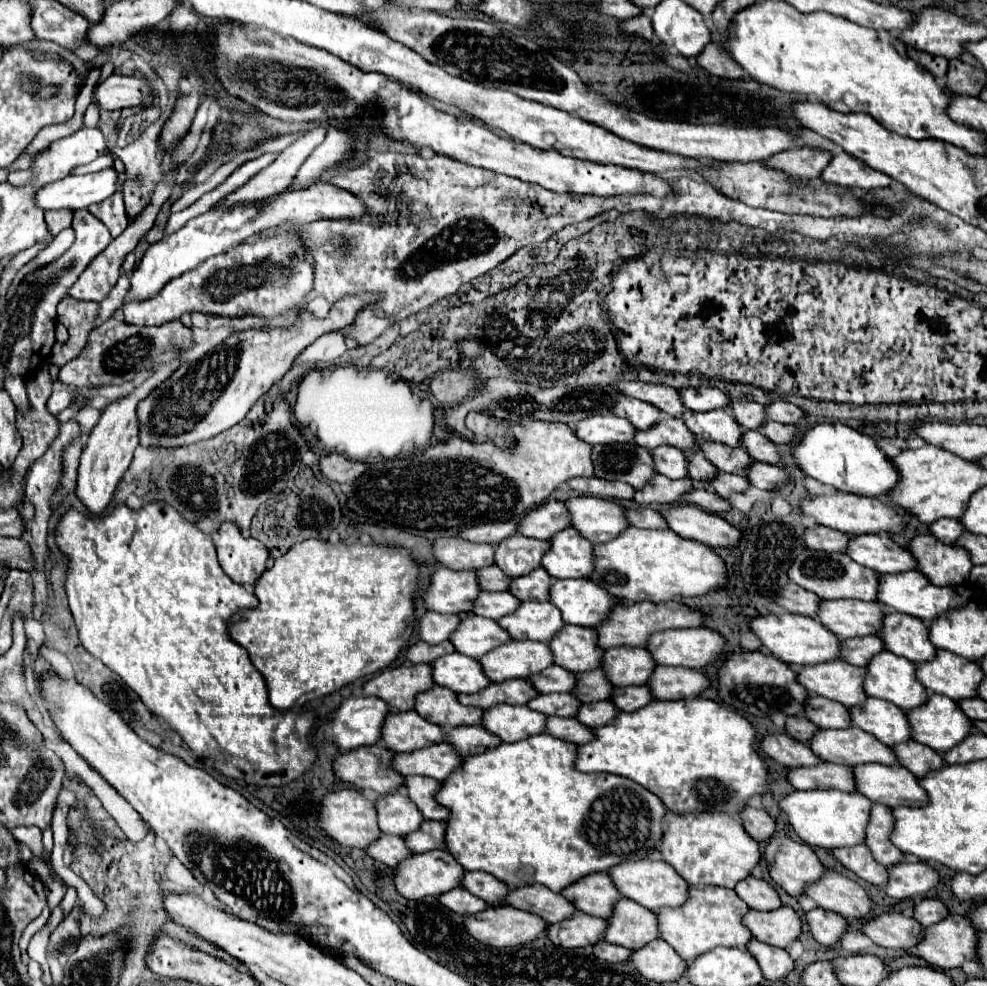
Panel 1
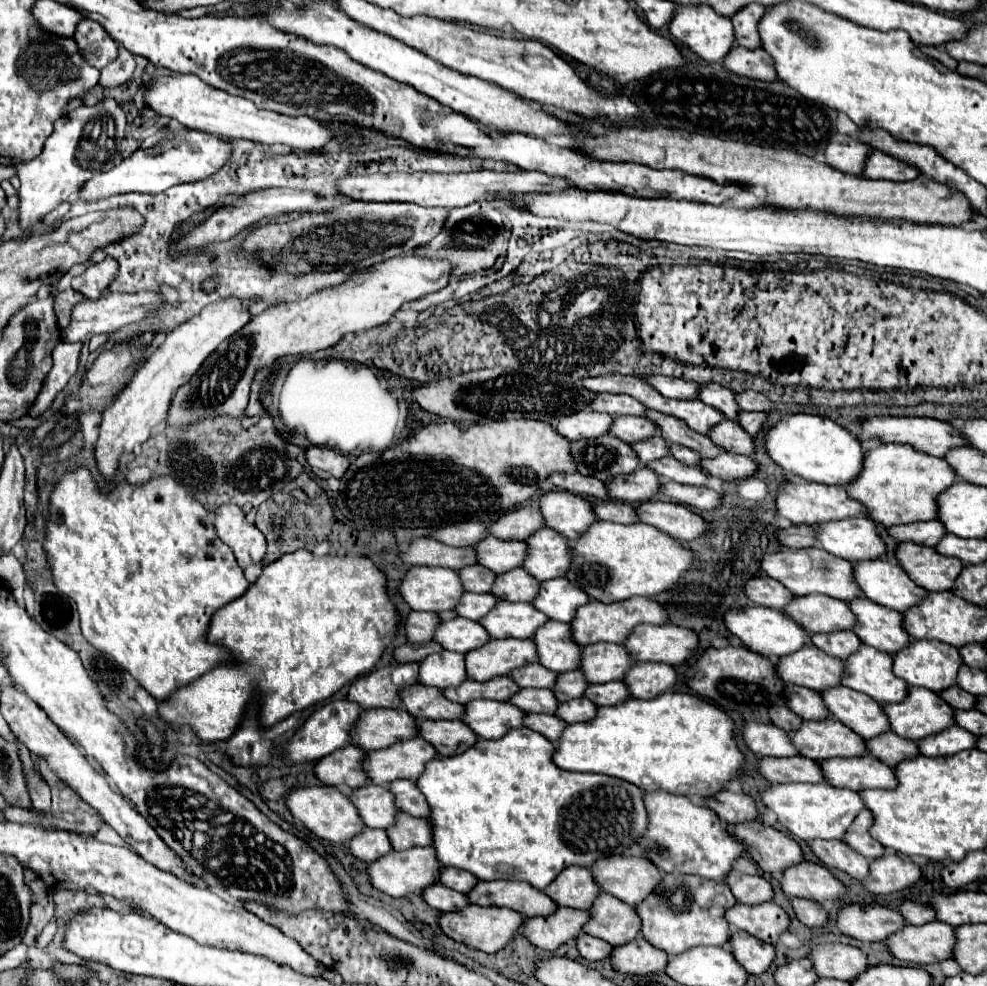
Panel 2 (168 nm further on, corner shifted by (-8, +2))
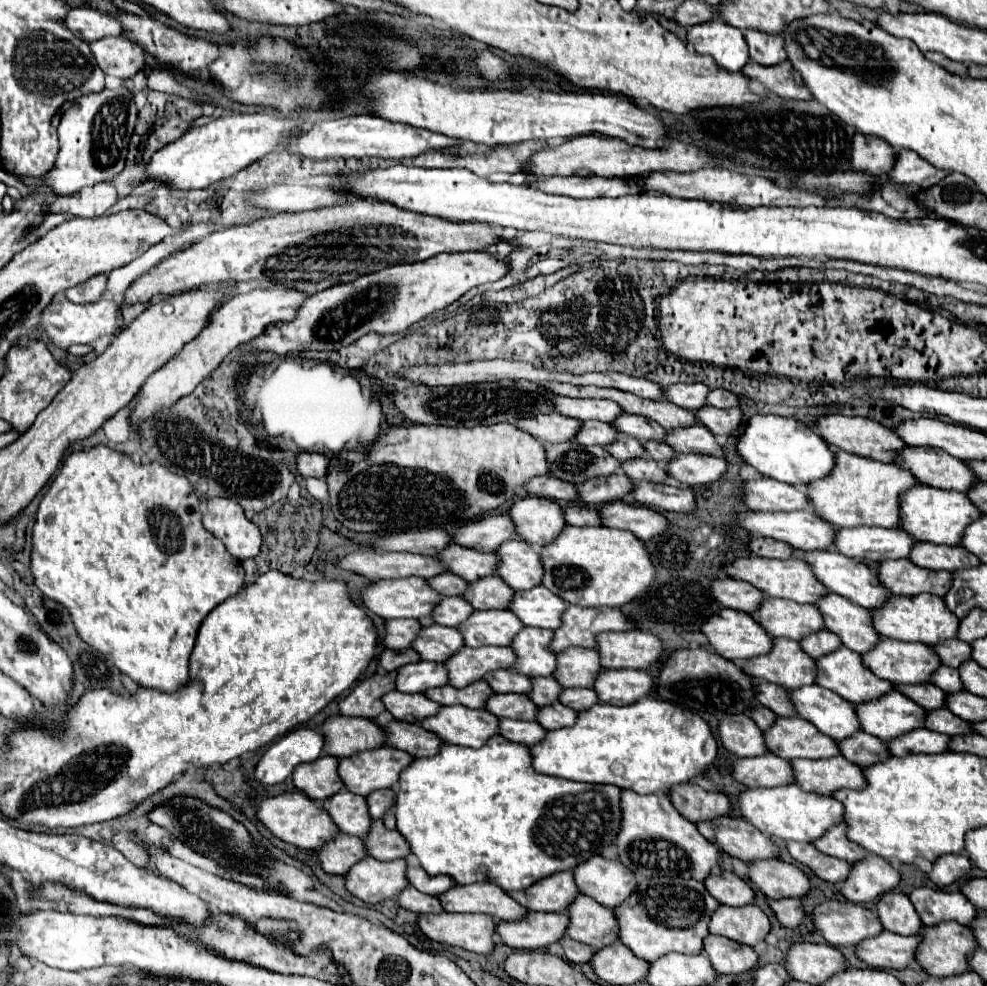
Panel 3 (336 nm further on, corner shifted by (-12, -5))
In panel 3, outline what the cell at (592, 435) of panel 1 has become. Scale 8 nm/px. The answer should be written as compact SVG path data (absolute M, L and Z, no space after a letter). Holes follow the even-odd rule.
M553 412L553 414L537 414L531 418L519 418L515 420L515 426L519 430L525 430L527 434L533 434L533 438L543 442L569 442L579 432L581 422Z

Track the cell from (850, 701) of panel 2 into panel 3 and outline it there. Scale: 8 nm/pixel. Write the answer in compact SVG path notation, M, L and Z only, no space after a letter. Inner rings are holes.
M811 684L797 690L787 690L799 718L811 722L819 732L833 740L843 740L859 730L859 720L853 704L841 696Z

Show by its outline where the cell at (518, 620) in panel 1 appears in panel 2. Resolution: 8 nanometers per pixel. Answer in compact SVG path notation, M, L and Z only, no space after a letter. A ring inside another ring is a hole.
M497 603L497 607L479 621L491 635L491 639L529 639L533 637L533 631L541 623L547 623L545 615L541 611L535 611L531 603Z

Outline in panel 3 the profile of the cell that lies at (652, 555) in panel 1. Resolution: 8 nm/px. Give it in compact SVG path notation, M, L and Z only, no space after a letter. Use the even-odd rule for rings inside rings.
M567 526L553 542L549 542L549 546L541 546L539 552L545 570L541 584L567 604L617 608L639 598L655 580L655 566L643 542L625 530Z

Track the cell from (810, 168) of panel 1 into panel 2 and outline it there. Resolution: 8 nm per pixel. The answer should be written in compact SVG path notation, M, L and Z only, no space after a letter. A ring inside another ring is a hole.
M833 135L833 139L829 139L823 155L825 155L825 163L841 173L851 173L851 175L859 175L863 169L863 161L869 153L869 147L849 135Z

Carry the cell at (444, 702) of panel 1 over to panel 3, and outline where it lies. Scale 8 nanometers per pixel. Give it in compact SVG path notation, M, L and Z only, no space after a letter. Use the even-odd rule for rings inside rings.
M397 690L385 694L381 702L385 704L387 712L393 714L395 720L403 720L403 722L419 722L427 716L437 714L437 710L441 708L437 702L429 700L423 694L403 694Z

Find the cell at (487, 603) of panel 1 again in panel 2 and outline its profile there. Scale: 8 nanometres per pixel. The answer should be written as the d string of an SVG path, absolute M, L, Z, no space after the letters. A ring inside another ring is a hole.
M465 593L459 601L459 605L455 607L455 611L461 615L461 617L467 617L467 619L473 619L473 621L479 621L483 619L501 599L497 599L497 595L491 595L491 593Z

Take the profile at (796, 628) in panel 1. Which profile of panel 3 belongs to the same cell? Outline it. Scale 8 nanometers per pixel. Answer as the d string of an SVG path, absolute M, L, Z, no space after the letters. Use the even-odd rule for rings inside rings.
M721 608L717 614L707 618L707 622L701 624L701 632L707 636L711 648L727 660L745 660L753 656L763 656L773 646L771 636L761 626L757 626L757 622L749 614L729 608Z

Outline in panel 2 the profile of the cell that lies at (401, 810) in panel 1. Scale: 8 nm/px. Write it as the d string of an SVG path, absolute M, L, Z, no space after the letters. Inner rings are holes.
M390 782L384 785L369 784L355 789L351 795L363 823L371 829L389 829L393 819L401 813L401 809L395 807L389 786Z

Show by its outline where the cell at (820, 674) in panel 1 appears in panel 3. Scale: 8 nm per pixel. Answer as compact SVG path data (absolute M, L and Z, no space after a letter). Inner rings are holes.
M773 638L773 650L761 658L741 662L745 674L763 678L783 688L799 688L815 684L815 662L807 656L799 642L789 638Z

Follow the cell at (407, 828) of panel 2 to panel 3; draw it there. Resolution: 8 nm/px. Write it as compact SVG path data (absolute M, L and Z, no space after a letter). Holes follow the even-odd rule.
M373 820L369 834L363 838L363 846L371 858L397 860L411 854L405 838L397 830L387 830L381 820Z

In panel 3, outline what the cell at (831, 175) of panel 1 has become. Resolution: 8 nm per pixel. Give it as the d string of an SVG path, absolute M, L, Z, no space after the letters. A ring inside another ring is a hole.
M901 150L893 170L889 172L889 178L893 178L895 182L917 184L925 190L943 180L945 176L947 176L945 170L937 170L935 166L919 158L919 154L913 154L913 150Z

